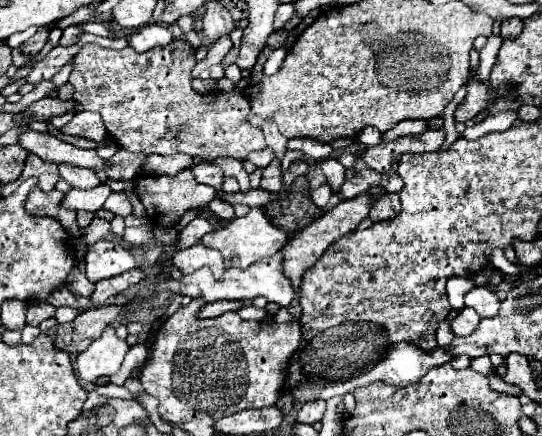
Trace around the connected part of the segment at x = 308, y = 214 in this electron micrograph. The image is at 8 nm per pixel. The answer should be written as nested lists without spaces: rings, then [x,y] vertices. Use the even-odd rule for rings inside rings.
[[[306,176],[296,178],[290,188],[276,194],[276,198],[264,206],[264,212],[272,224],[280,226],[284,232],[304,230],[322,214],[322,210],[310,200],[310,184]]]

